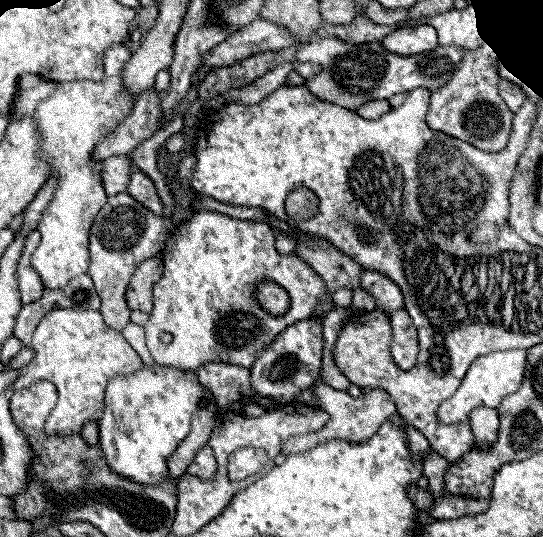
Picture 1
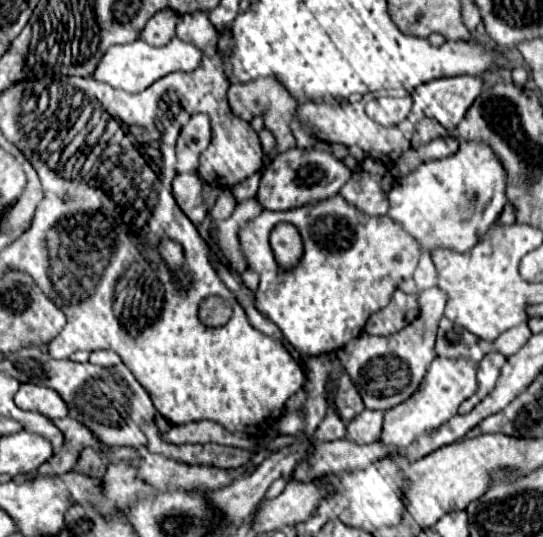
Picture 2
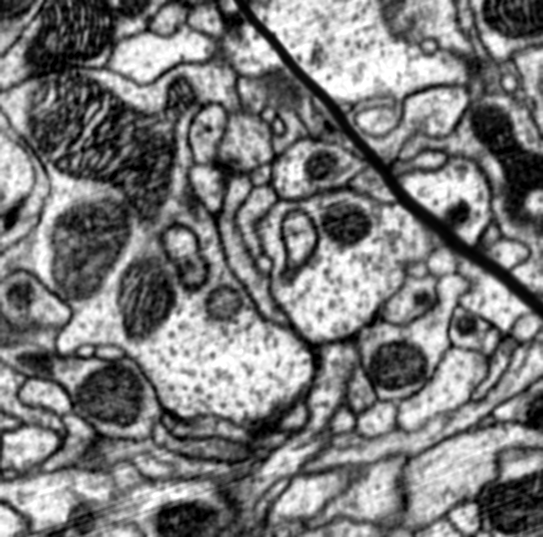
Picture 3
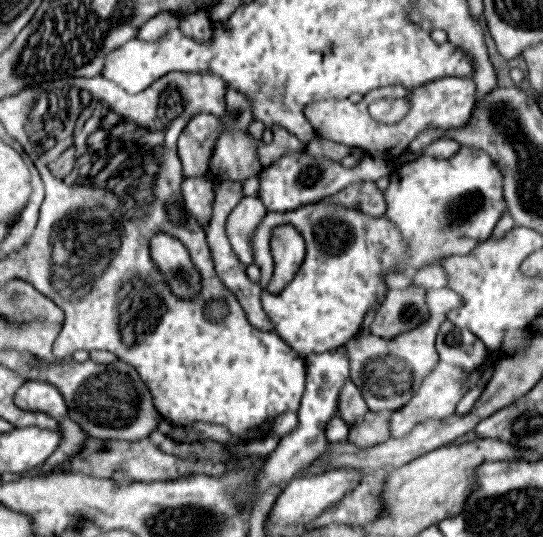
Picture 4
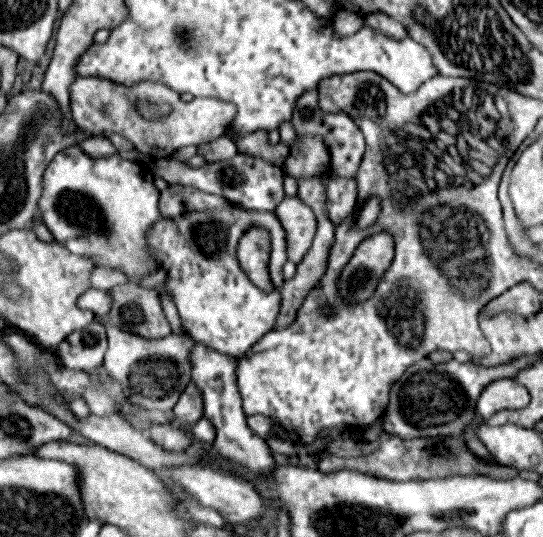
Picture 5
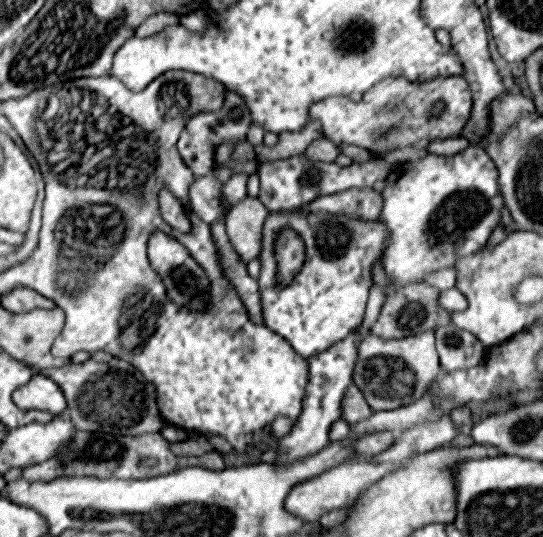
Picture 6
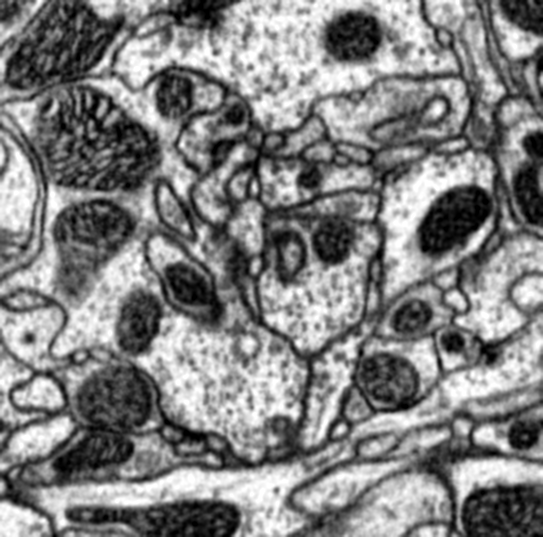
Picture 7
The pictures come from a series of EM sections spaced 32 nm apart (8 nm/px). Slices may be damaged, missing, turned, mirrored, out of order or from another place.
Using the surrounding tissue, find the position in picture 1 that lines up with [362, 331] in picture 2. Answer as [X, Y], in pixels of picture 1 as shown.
[162, 257]

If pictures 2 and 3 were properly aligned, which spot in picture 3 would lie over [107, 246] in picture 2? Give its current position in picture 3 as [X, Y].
[115, 239]

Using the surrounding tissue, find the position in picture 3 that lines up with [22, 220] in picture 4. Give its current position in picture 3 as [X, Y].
[27, 215]

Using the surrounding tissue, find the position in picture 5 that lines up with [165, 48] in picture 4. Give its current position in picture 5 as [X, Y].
[377, 48]

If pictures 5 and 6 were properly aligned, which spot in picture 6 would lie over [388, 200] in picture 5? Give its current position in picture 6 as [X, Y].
[154, 200]

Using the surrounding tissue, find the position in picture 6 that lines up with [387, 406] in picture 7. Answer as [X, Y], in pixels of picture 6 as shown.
[387, 406]

